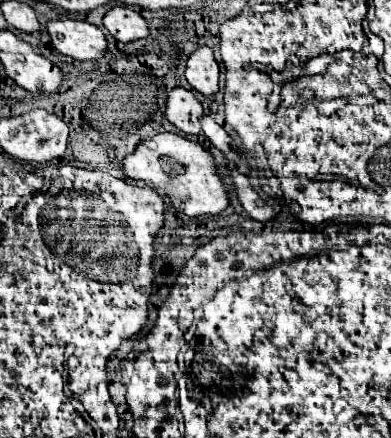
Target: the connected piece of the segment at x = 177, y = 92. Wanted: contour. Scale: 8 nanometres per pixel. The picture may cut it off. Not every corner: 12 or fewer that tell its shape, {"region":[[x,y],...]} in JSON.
{"region":[[187,88],[167,92],[165,118],[199,134],[201,102]]}

